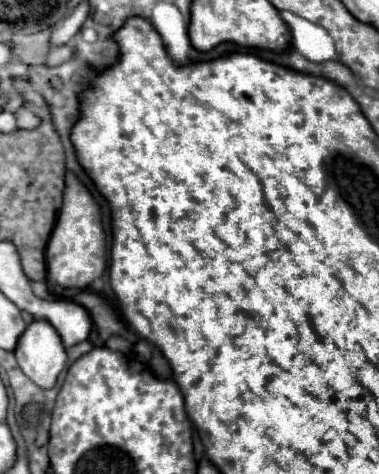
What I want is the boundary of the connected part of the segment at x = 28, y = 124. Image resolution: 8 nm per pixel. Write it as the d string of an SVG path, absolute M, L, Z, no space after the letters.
M24 108L16 112L16 120L18 120L18 126L24 128L24 130L34 130L34 128L38 128L40 122L42 122L36 114L32 114L30 110L24 110Z

